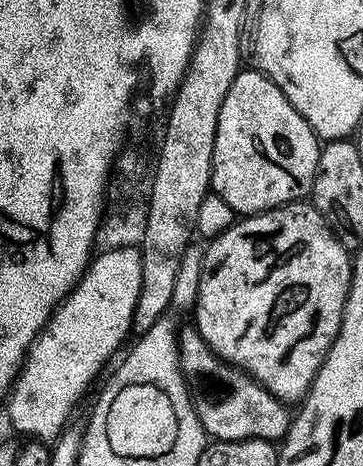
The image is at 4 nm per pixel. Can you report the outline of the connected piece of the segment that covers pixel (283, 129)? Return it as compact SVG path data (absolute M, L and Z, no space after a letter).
M239 71L228 89L218 114L213 146L211 191L223 198L236 214L269 212L284 204L303 201L312 191L322 147L315 130L298 114L280 87L263 72L251 71Z

